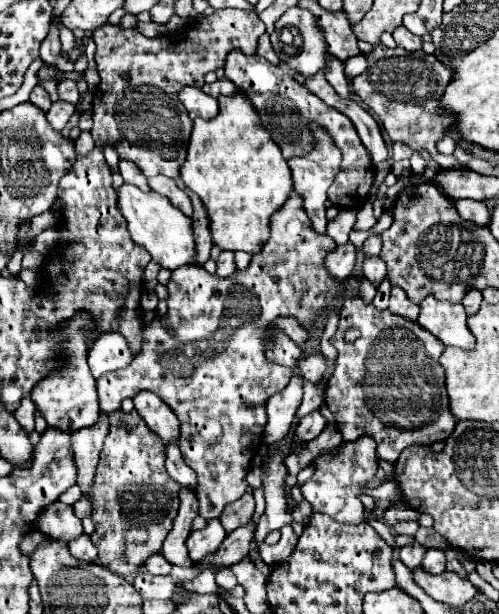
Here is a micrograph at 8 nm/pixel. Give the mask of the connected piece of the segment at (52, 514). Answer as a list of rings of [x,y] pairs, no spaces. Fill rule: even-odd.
[[[55,502],[43,508],[35,520],[35,528],[49,538],[63,542],[71,542],[83,534],[81,520],[73,514],[73,508],[63,502]]]

